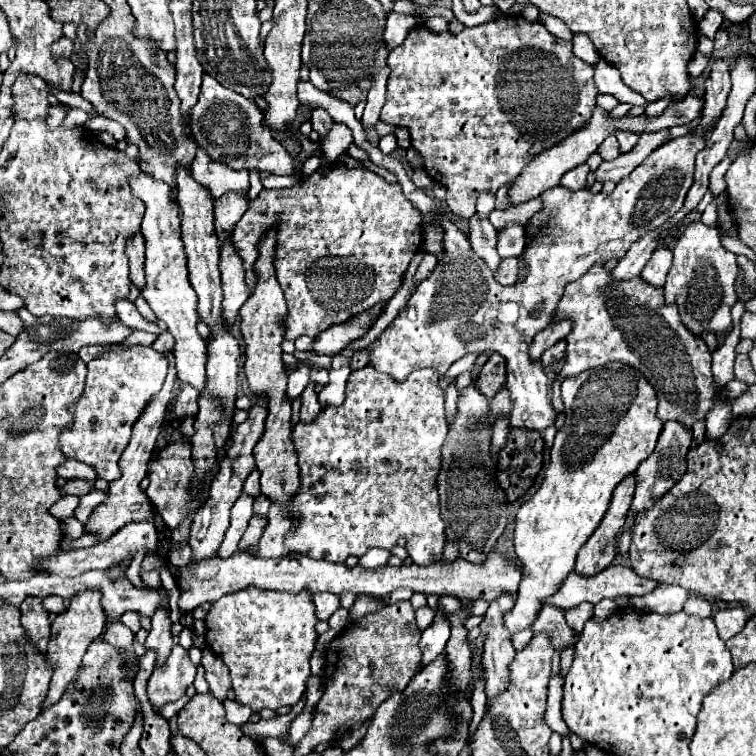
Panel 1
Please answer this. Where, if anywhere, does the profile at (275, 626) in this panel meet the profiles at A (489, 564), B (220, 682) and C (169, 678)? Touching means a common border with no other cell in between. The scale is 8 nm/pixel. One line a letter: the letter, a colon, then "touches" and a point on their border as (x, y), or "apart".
A: touches (265, 589)
B: touches (223, 663)
C: apart

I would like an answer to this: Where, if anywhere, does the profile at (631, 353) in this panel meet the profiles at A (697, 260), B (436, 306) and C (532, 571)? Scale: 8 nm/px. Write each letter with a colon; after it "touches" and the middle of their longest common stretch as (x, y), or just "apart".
A: touches (678, 315)
B: touches (571, 282)
C: touches (635, 371)

